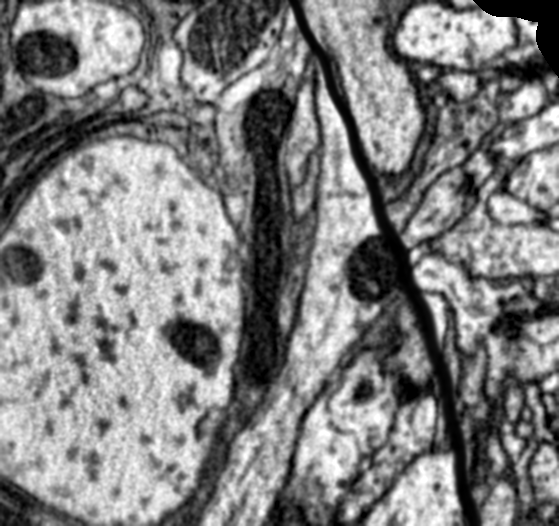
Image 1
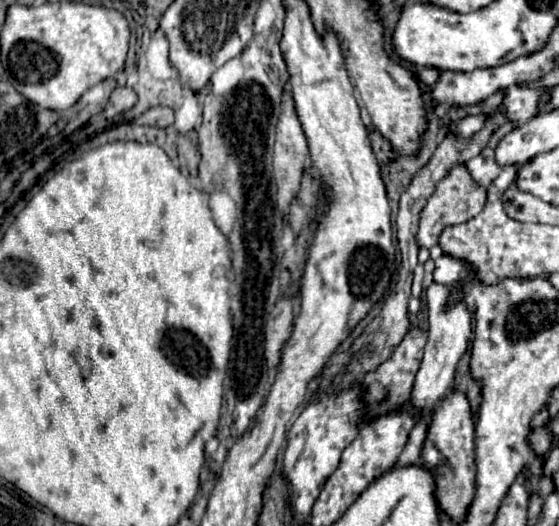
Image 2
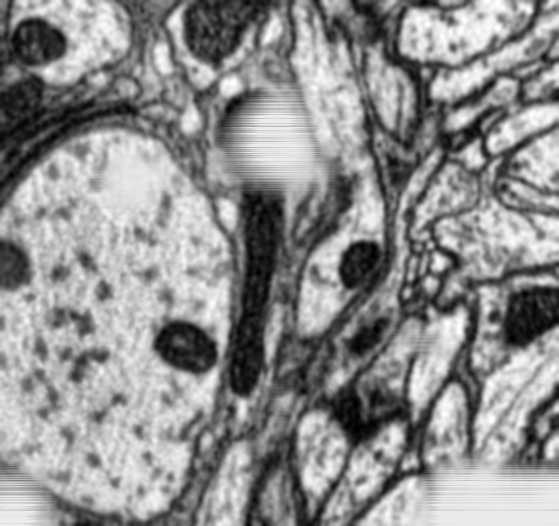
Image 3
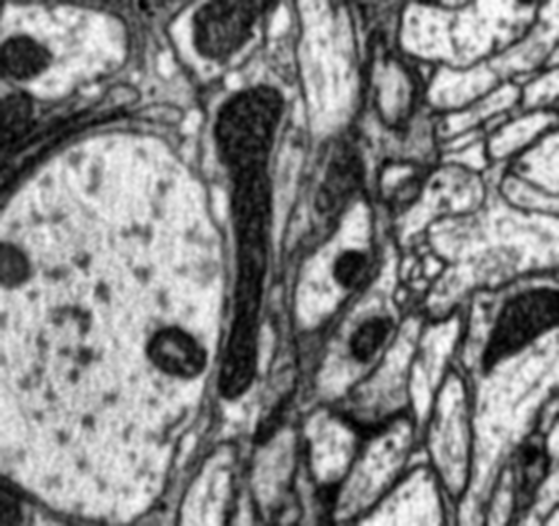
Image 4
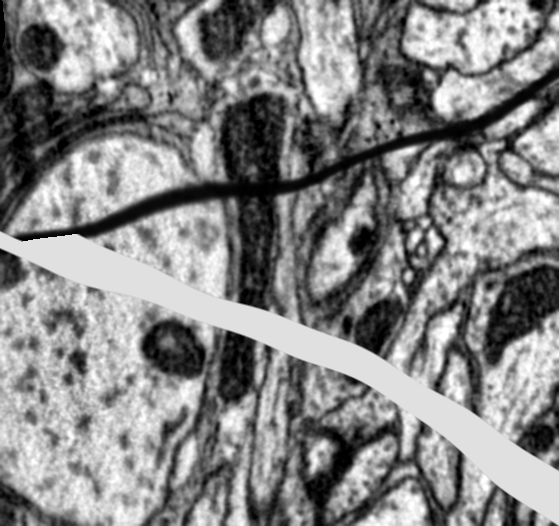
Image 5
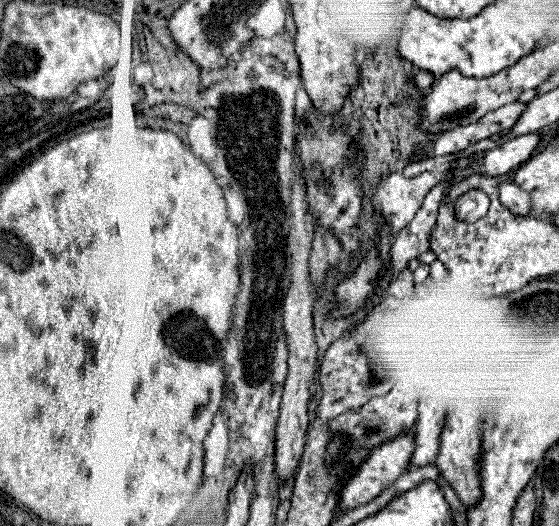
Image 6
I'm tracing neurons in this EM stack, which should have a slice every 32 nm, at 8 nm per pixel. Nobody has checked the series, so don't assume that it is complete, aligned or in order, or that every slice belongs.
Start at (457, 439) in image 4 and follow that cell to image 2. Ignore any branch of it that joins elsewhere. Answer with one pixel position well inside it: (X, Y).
(449, 454)

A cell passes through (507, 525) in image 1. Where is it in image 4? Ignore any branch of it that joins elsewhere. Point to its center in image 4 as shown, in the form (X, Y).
(501, 507)

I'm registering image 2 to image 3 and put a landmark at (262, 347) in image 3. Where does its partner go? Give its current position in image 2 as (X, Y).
(263, 357)

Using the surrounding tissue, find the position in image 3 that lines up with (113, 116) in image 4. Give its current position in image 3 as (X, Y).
(117, 109)

